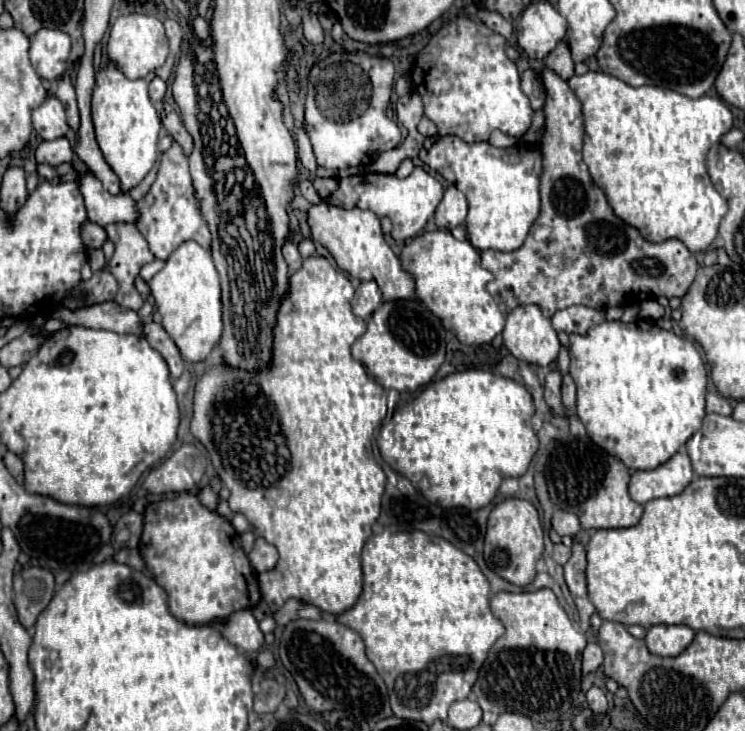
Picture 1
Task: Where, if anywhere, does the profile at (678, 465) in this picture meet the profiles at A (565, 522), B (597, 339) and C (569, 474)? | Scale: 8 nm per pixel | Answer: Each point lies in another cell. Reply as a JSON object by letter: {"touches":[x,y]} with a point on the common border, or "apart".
{"A":"apart","B":{"touches":[660,464]},"C":{"touches":[629,493]}}

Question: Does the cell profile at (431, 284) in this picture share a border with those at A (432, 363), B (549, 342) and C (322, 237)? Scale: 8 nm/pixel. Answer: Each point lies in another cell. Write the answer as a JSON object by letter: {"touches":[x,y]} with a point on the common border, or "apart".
{"A":{"touches":[434,314]},"B":{"touches":[504,324]},"C":{"touches":[409,274]}}

